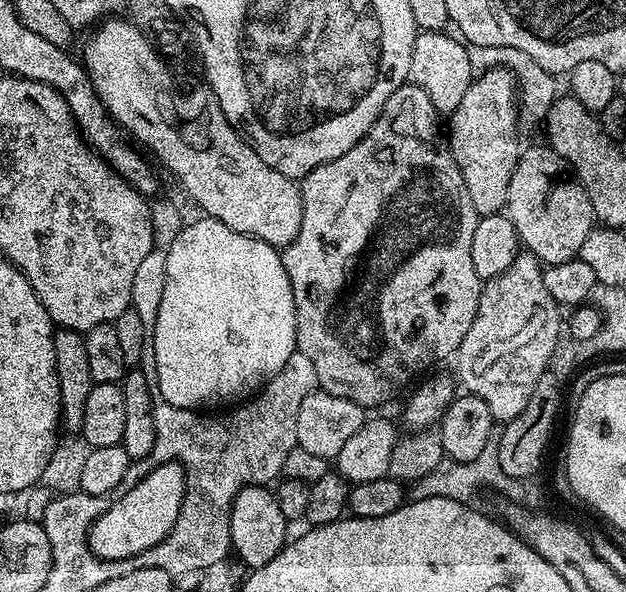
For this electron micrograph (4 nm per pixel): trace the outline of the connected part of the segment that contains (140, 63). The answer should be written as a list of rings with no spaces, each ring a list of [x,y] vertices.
[[[121,18],[102,19],[92,29],[94,32],[86,38],[85,49],[81,52],[82,57],[80,56],[85,72],[93,83],[93,89],[109,117],[150,157],[158,156],[161,159],[162,166],[181,183],[182,190],[205,211],[202,213],[206,217],[221,220],[223,226],[231,226],[231,230],[239,234],[254,236],[267,242],[272,248],[284,250],[295,238],[295,234],[299,234],[299,226],[303,222],[300,187],[289,177],[279,174],[279,170],[267,166],[267,162],[263,162],[263,158],[255,154],[249,141],[229,125],[209,87],[201,86],[190,92],[176,92],[177,84],[169,73],[170,65],[157,51],[152,39],[136,23],[125,18],[117,19]]]

